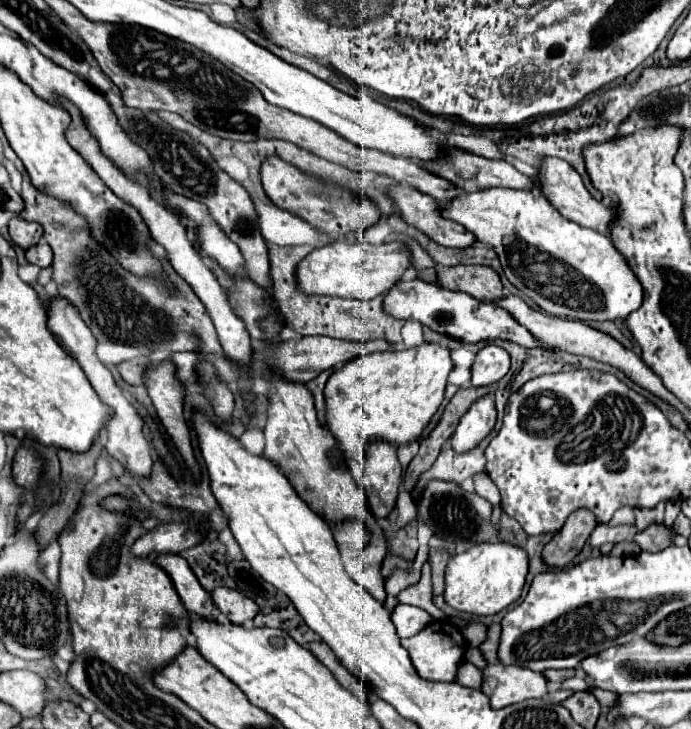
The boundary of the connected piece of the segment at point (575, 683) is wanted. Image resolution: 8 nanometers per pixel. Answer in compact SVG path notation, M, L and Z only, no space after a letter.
M579 674L573 678L564 680L560 686L560 689L574 691L589 691L590 687L585 681L585 675Z

